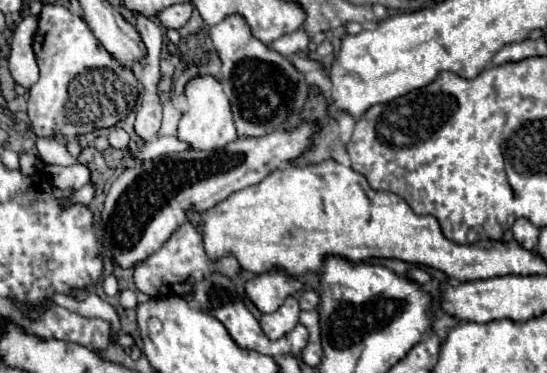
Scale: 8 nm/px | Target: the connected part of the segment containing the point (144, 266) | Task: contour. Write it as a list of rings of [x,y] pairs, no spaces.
[[[200,220],[186,222],[184,226],[180,226],[180,230],[176,230],[176,234],[172,234],[172,238],[156,254],[152,254],[148,260],[140,262],[134,268],[136,288],[148,296],[156,296],[158,290],[162,288],[162,284],[184,284],[184,282],[196,284],[214,272],[224,274],[228,278],[238,278],[238,274],[242,270],[238,260],[232,254],[224,254],[218,260],[210,260],[204,252],[204,246],[202,246],[202,234],[204,232],[200,228]]]

